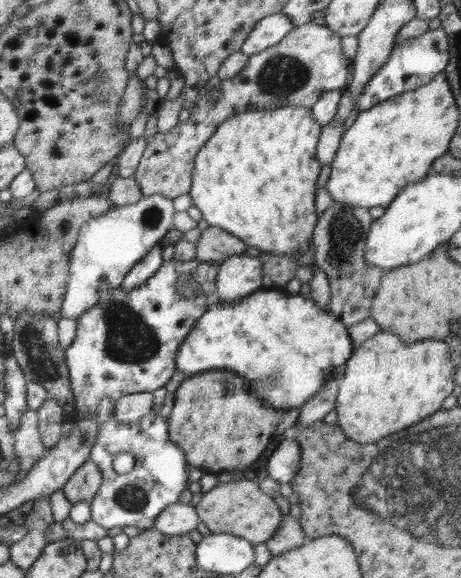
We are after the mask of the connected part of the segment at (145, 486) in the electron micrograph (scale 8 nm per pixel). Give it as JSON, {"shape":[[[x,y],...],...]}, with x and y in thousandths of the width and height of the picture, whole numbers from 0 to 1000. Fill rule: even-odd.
{"shape":[[[334,709],[291,734],[260,732],[241,723],[215,737],[208,765],[195,777],[193,789],[219,815],[217,846],[195,869],[195,896],[202,903],[230,915],[286,910],[306,917],[325,917],[351,884],[388,869],[395,851],[406,846],[408,799],[399,780],[367,760],[364,739],[362,723]],[[269,782],[289,785],[295,803],[278,820],[254,820],[243,801],[256,785]]]}

